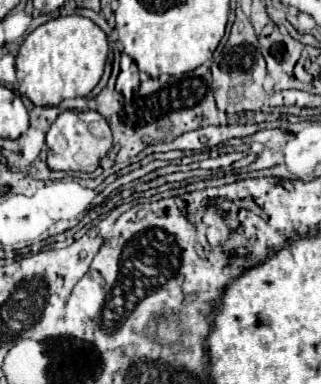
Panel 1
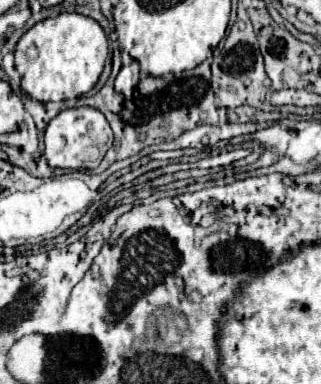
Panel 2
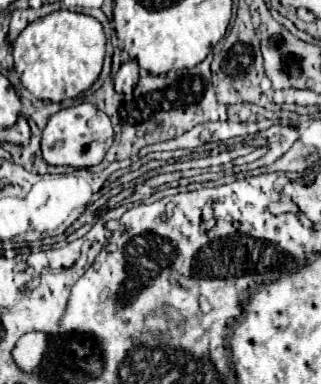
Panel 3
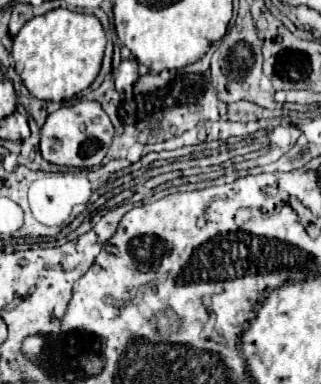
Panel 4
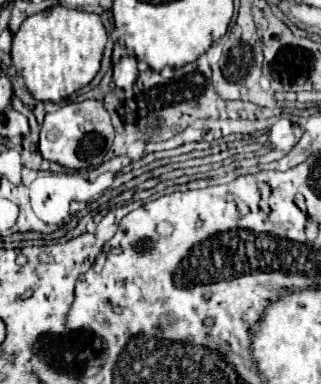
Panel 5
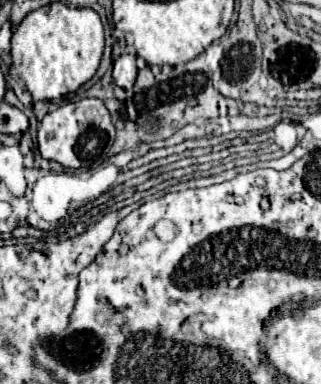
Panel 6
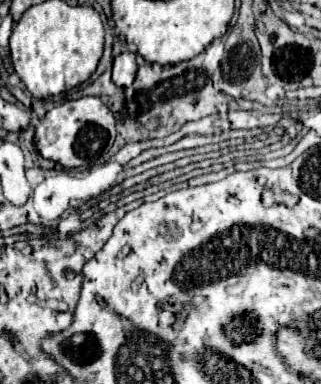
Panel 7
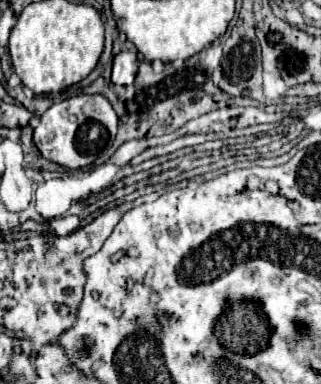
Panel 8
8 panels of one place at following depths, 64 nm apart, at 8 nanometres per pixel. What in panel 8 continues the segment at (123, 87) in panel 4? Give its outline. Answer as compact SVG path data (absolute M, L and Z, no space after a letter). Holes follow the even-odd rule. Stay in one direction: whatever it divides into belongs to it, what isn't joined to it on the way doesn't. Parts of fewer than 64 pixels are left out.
M134 52L116 54L112 67L112 82L120 88L120 102L127 104L134 99L134 80L138 72L138 58Z

